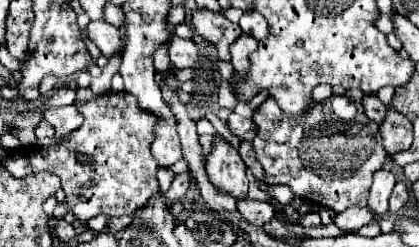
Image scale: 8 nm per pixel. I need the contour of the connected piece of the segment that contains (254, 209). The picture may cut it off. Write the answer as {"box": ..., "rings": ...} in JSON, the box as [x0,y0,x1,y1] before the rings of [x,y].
{"box":[238,200,274,226],"rings":[[[240,200],[238,202],[238,212],[244,216],[246,222],[254,226],[264,226],[274,218],[274,206],[270,202],[258,202],[258,200]]]}

